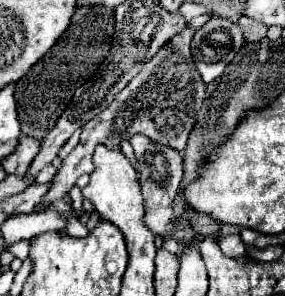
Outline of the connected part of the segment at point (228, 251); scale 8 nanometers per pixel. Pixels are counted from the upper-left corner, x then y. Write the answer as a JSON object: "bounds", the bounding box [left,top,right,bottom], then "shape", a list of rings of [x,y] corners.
{"bounds":[218,234,246,258],"shape":[[[228,234],[222,236],[218,240],[218,245],[222,254],[228,258],[240,258],[246,256],[246,244],[242,242],[242,238],[238,234]]]}

